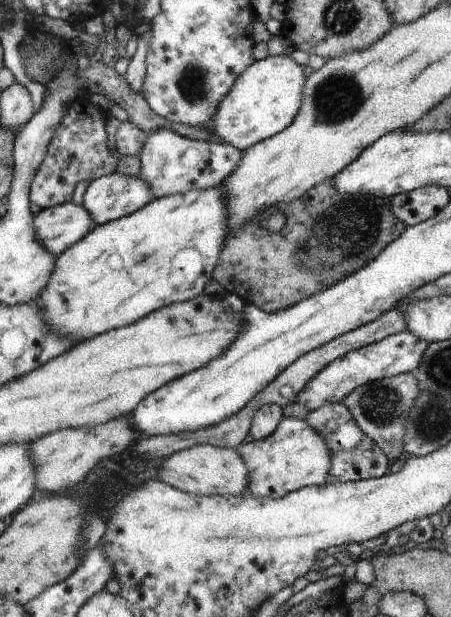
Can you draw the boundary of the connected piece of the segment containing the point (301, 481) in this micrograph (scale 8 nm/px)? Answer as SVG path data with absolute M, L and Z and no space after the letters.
M283 416L278 427L261 440L240 444L237 449L249 470L249 491L253 496L278 499L306 486L327 483L331 466L328 448L306 420Z

